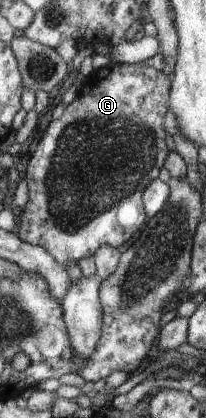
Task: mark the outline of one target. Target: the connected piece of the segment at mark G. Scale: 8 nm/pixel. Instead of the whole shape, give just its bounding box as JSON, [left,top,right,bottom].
[16,63,171,270]

